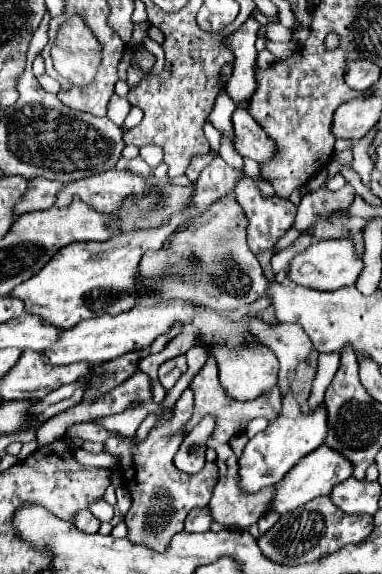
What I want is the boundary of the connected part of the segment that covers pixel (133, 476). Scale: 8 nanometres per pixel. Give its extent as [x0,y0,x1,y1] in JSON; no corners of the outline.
[104,388,218,552]

